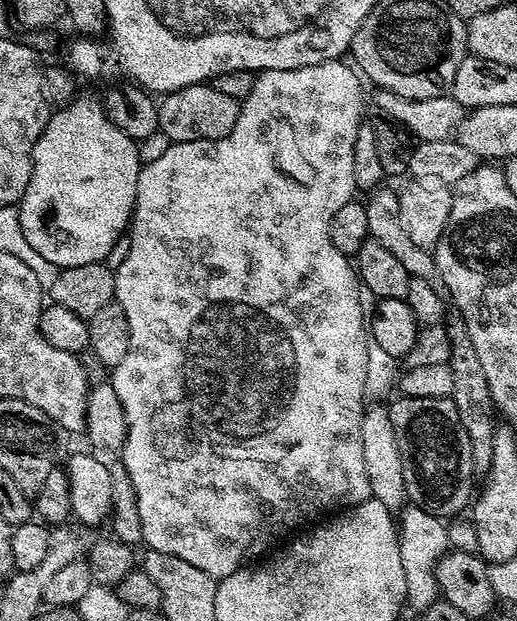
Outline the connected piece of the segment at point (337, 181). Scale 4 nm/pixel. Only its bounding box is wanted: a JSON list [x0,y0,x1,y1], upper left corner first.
[110,59,372,579]

